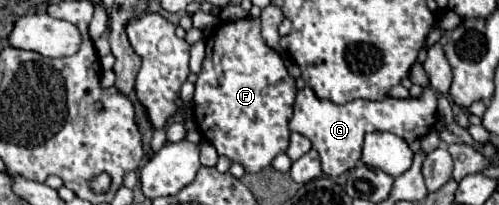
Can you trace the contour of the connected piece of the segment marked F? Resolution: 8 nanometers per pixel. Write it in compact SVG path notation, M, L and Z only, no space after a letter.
M259 19L221 23L207 37L207 55L195 81L193 119L219 155L241 163L247 173L257 173L273 157L285 153L295 95L295 79L287 73L279 53L265 45Z

